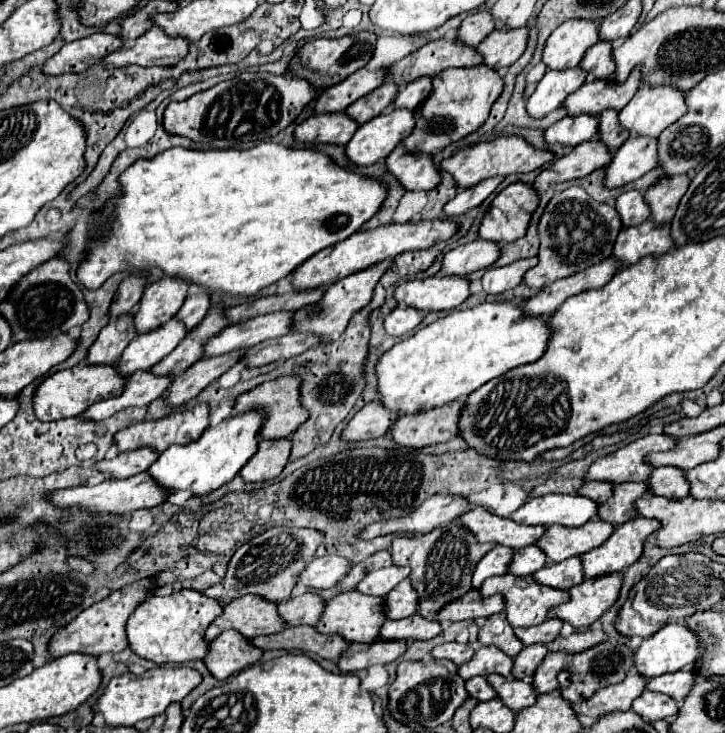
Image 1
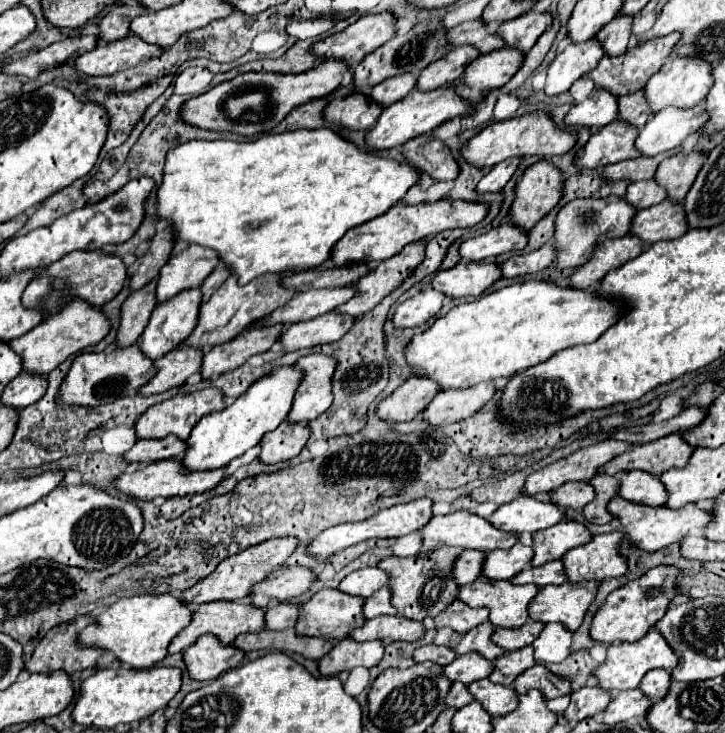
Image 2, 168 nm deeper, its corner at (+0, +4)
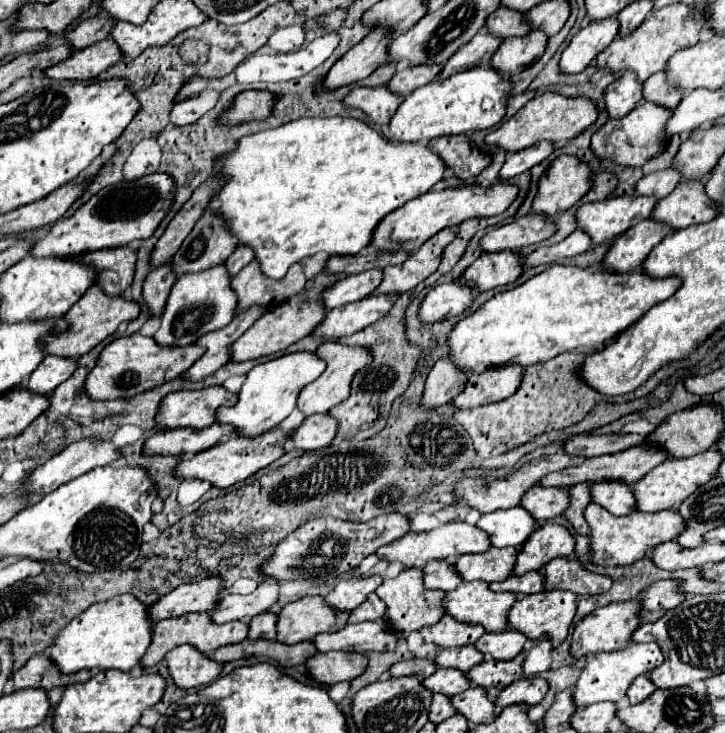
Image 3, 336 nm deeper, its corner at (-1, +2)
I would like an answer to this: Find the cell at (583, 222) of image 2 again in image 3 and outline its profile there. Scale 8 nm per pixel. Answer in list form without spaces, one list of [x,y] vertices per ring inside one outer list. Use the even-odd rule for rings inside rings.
[[[618,196],[582,204],[576,212],[578,228],[592,238],[592,246],[614,240],[628,228],[646,220],[654,208],[652,196]]]

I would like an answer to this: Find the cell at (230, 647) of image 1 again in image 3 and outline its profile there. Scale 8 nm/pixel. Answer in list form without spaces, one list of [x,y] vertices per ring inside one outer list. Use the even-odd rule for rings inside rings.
[[[182,644],[168,652],[166,664],[170,668],[174,682],[180,688],[196,688],[210,684],[214,678],[218,678],[224,666],[190,644]]]

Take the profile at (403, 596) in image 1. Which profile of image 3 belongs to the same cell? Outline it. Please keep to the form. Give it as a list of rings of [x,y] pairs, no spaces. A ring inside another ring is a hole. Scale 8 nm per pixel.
[[[370,594],[370,596],[366,598],[366,602],[364,602],[364,604],[360,604],[358,608],[354,608],[354,610],[350,612],[348,622],[352,624],[352,622],[378,620],[378,618],[382,618],[384,614],[386,614],[386,604],[384,604],[376,594]]]

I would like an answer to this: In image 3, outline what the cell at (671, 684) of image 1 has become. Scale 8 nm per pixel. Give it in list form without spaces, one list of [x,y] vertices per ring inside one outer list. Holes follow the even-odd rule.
[[[638,676],[634,680],[634,684],[630,684],[630,692],[628,692],[628,700],[630,704],[640,704],[642,700],[646,700],[652,692],[656,690],[654,682],[648,676]]]

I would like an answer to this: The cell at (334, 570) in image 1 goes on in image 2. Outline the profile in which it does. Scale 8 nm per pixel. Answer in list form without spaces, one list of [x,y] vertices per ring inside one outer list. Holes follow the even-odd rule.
[[[299,566],[281,568],[269,574],[269,578],[261,580],[257,586],[253,586],[249,594],[249,602],[265,610],[271,598],[285,602],[293,596],[301,596],[305,590],[309,590],[313,582],[315,582],[315,576],[307,568],[299,568]]]

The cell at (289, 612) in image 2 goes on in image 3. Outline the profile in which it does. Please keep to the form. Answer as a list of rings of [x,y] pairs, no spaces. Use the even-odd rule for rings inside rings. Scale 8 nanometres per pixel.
[[[262,612],[262,614],[254,616],[250,620],[248,638],[252,638],[252,640],[256,640],[256,638],[274,640],[276,638],[276,622],[278,622],[278,616],[272,612]]]

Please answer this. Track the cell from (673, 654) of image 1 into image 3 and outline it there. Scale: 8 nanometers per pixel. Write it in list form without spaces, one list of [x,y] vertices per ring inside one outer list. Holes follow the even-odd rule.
[[[632,642],[628,648],[624,650],[616,650],[616,652],[600,652],[592,658],[592,662],[588,660],[576,686],[574,686],[574,702],[578,708],[582,706],[590,706],[594,702],[604,702],[604,700],[610,700],[610,702],[618,702],[626,696],[628,692],[628,686],[632,684],[632,680],[636,676],[642,676],[642,674],[648,674],[652,672],[656,666],[660,666],[664,660],[664,654],[662,650],[658,648],[658,644],[654,642],[646,642],[646,644],[638,644],[638,642]]]

